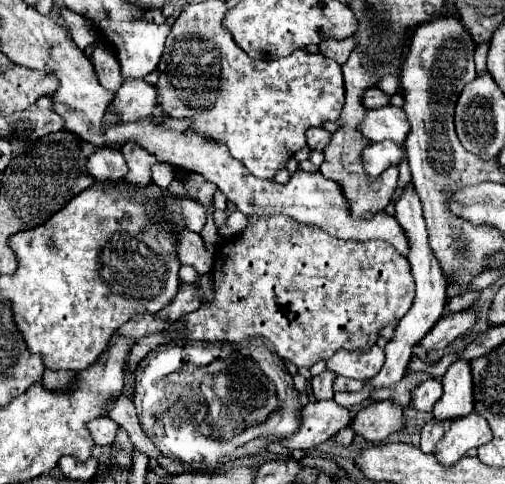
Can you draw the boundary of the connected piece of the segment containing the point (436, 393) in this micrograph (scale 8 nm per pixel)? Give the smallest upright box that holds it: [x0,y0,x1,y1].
[411,379,443,411]

